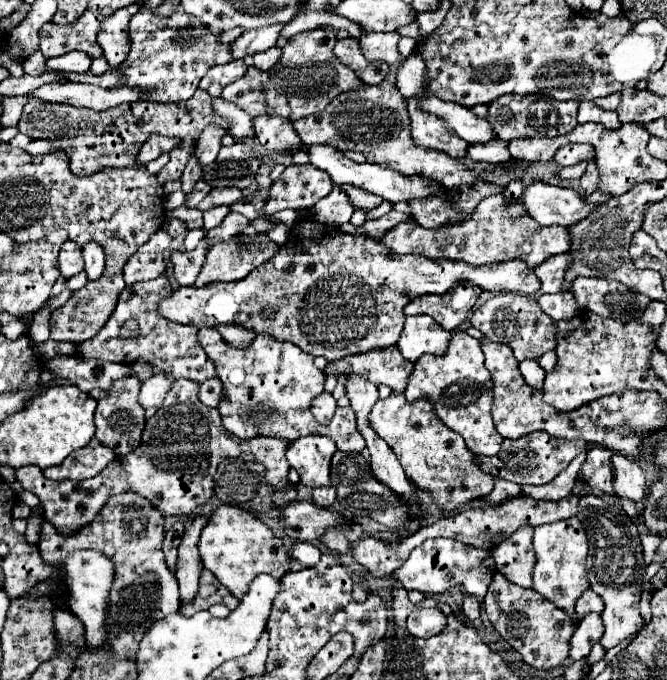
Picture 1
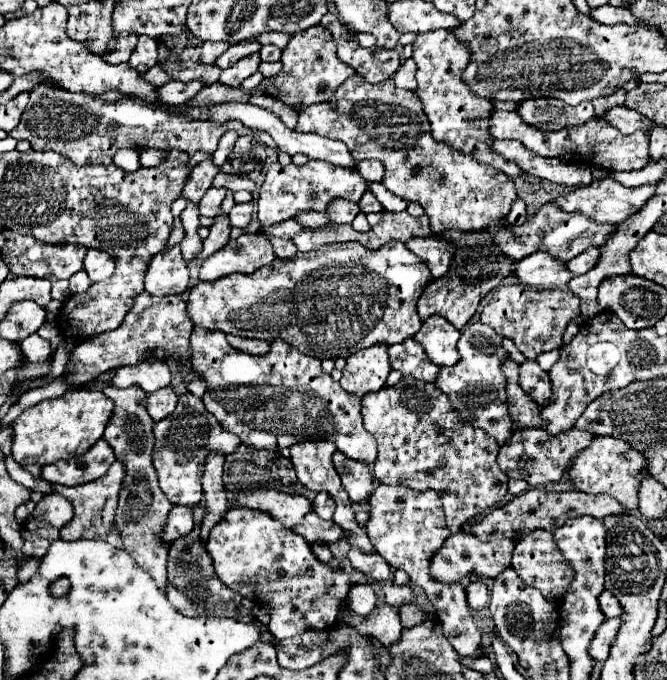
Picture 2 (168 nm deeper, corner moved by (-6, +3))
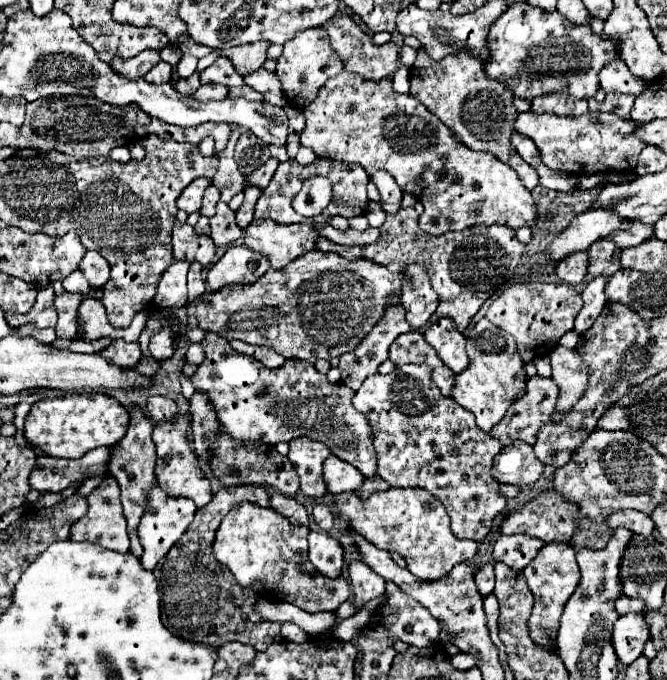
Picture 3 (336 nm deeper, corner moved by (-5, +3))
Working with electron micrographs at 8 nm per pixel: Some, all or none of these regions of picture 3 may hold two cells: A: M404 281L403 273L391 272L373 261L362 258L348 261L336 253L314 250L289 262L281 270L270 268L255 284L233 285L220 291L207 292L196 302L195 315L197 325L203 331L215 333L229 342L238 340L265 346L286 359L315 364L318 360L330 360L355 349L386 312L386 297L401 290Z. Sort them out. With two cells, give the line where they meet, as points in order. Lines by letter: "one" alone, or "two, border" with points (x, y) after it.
A: one

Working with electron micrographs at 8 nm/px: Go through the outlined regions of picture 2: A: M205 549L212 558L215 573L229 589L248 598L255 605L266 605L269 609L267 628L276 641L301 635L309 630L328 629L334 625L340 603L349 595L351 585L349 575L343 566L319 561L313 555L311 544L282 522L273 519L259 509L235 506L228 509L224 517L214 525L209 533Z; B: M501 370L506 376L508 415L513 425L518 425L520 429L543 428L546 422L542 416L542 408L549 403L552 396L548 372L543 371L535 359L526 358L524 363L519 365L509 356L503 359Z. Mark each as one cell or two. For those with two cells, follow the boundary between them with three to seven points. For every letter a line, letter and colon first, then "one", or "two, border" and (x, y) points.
A: one
B: two, border (520, 365), (518, 384), (541, 408)

